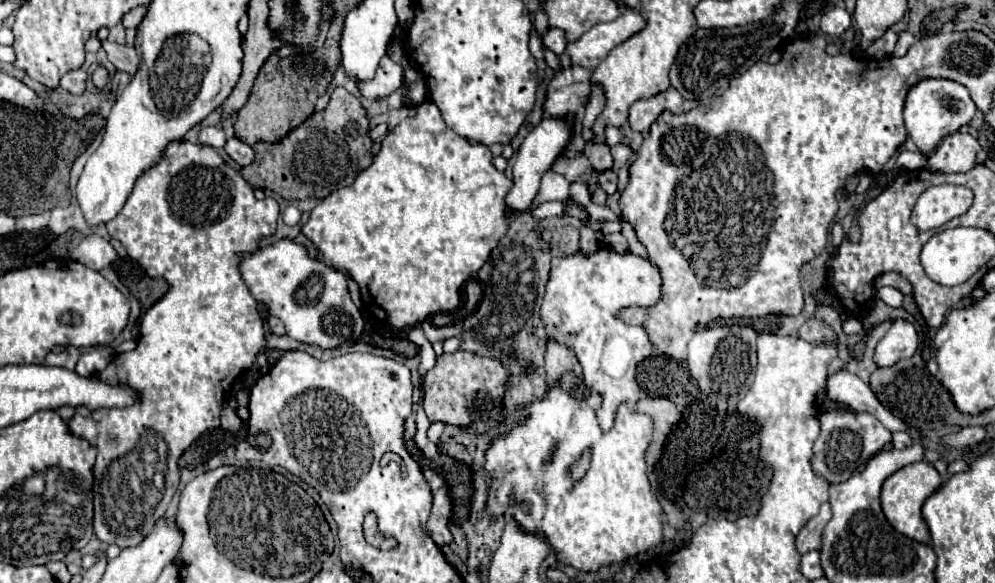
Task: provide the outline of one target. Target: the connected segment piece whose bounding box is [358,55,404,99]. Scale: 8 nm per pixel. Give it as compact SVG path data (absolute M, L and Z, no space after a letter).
M388 55L380 61L376 77L368 83L358 83L360 91L364 97L370 99L380 99L380 97L388 97L392 91L400 89L404 85L404 67L394 63Z

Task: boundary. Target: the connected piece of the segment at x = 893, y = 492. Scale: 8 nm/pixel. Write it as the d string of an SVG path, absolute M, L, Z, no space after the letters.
M920 461L920 463L910 463L902 469L898 469L894 475L890 475L884 485L882 485L882 495L880 495L880 503L882 503L882 511L888 519L888 523L902 535L914 539L914 541L920 541L920 543L930 543L930 533L928 533L928 527L924 525L924 519L922 519L922 503L926 501L926 497L930 493L934 493L938 487L942 485L942 479L938 475L938 471L926 463L926 461Z

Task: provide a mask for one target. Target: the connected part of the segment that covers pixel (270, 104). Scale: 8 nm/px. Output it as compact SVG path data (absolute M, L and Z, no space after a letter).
M314 51L302 57L302 63L300 63L292 57L280 59L276 55L270 55L256 77L254 89L246 105L236 113L236 121L234 121L236 137L248 145L258 143L260 139L266 143L278 143L292 129L304 123L314 113L316 99L326 91L326 85L330 83L334 69L340 65L338 57L332 57L330 63L320 63L320 61L326 61L322 57L324 53Z

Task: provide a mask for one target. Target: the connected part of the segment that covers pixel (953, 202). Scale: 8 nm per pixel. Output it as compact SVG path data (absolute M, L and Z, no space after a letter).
M934 185L928 187L912 209L912 223L922 229L936 229L950 219L964 215L972 205L972 191L962 185Z

